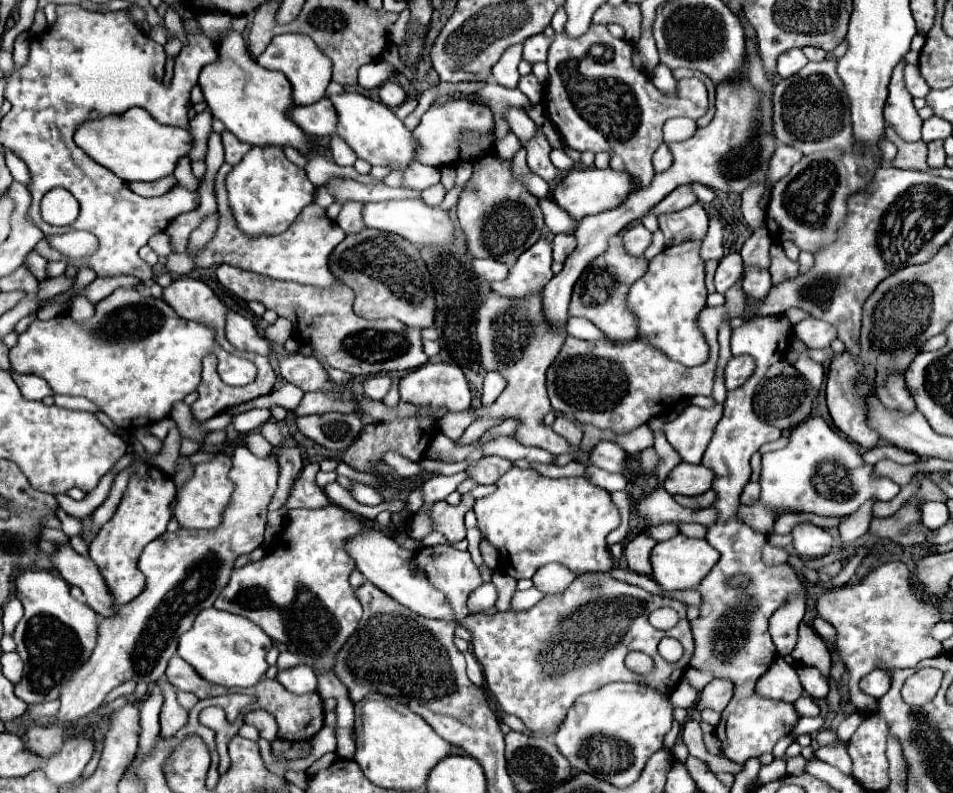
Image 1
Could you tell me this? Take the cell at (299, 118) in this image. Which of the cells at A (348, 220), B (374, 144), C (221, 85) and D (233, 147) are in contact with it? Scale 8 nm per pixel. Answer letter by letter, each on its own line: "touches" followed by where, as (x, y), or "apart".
A: apart
B: touches (335, 112)
C: touches (295, 123)
D: apart

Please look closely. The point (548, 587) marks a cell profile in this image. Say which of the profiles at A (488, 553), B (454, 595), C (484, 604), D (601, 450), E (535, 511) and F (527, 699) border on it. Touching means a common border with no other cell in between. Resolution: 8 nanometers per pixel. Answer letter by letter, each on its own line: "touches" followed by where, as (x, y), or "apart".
A: apart
B: apart
C: apart
D: apart
E: touches (558, 563)
F: touches (566, 588)

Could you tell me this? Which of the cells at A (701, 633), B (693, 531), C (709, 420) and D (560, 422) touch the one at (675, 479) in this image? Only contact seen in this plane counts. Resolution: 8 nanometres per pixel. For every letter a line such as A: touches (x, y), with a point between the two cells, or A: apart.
A: touches (712, 473)
B: apart
C: touches (692, 463)
D: apart

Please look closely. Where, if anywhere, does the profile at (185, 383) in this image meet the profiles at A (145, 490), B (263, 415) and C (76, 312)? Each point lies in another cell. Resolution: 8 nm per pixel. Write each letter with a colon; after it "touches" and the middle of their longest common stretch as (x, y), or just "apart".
A: apart
B: apart
C: touches (82, 320)

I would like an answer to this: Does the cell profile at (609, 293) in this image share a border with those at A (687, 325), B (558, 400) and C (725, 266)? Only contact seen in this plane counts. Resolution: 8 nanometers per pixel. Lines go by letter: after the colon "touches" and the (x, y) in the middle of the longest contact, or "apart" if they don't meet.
A: touches (626, 298)
B: touches (620, 340)
C: apart

